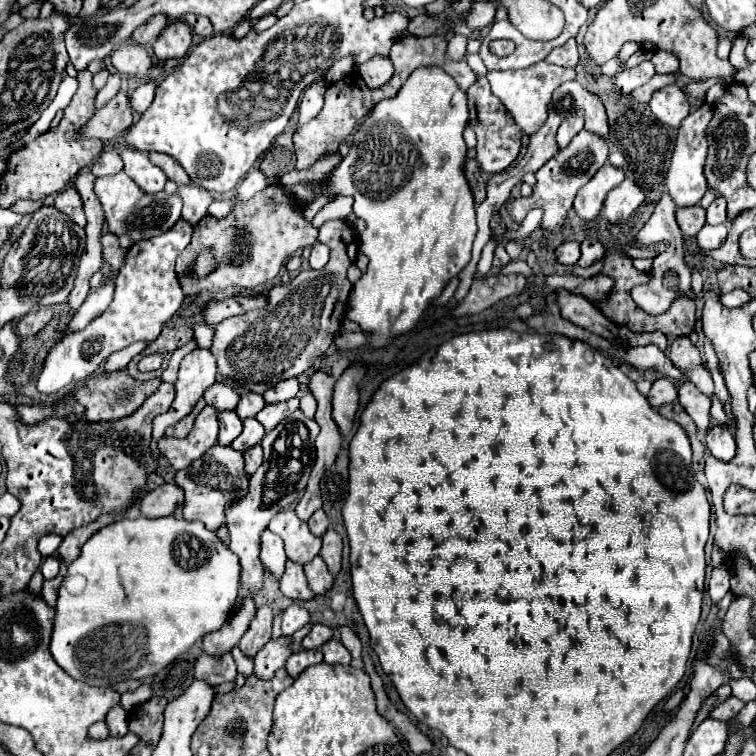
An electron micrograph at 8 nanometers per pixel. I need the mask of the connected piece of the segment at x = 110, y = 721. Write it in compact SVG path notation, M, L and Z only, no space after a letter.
M121 706L111 708L105 722L107 722L107 726L109 726L109 736L111 736L111 738L119 738L119 736L125 736L125 734L129 732L129 728L127 728L127 724L129 724L127 712L125 712Z

